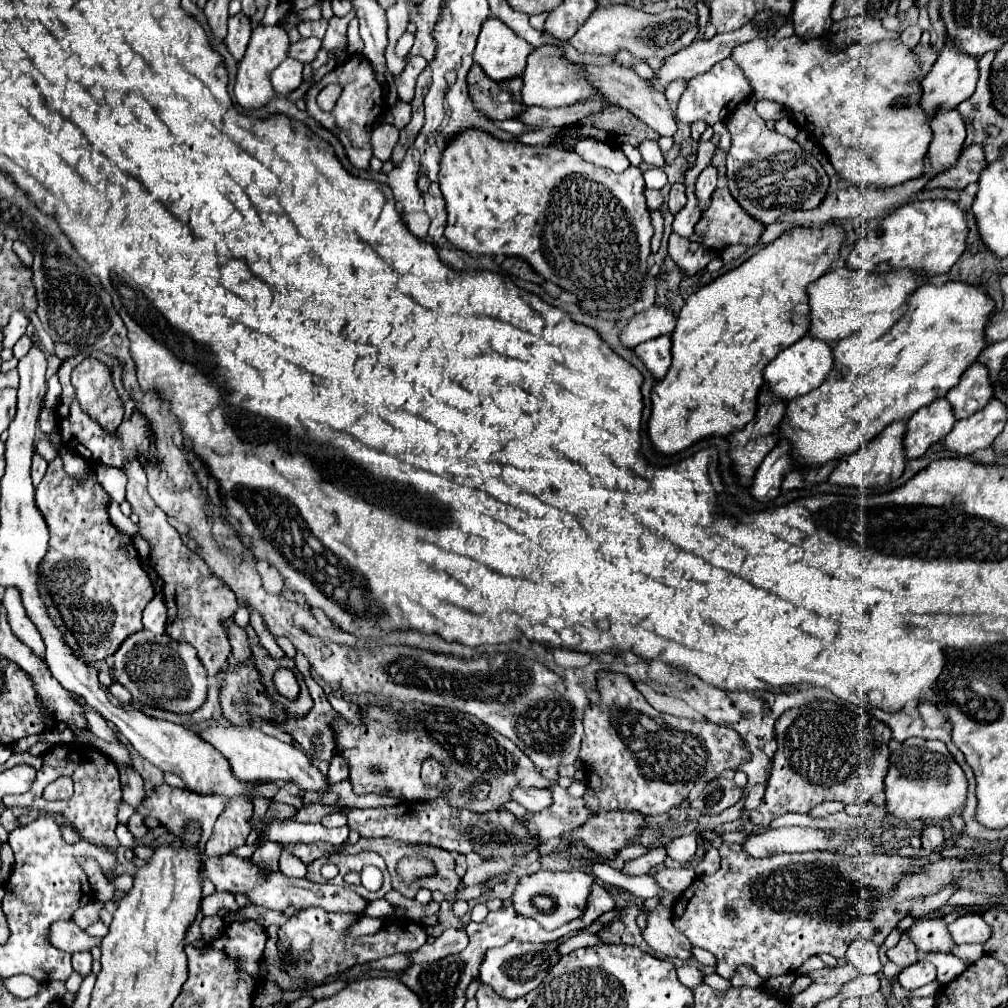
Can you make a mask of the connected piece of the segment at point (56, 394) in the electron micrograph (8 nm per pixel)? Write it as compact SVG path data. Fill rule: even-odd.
M54 374L50 380L48 380L48 392L46 392L46 402L44 402L44 406L48 406L48 408L56 408L58 406L58 402L60 402L60 382L58 382L58 376Z

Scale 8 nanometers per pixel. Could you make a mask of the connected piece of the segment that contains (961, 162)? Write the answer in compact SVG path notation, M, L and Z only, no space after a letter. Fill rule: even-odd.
M972 144L962 150L956 166L946 170L944 174L934 176L928 184L926 190L934 188L952 188L952 190L962 190L972 182L978 182L980 172L988 166L984 160L984 148L980 144Z

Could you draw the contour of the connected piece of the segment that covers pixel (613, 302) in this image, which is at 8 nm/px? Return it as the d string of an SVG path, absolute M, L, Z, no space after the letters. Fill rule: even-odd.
M466 130L442 154L440 190L448 210L444 234L458 250L470 256L522 258L544 280L574 294L580 310L588 314L622 310L638 300L648 270L650 238L654 234L640 168L630 166L616 174L582 160L574 152L562 152L556 146L498 142L486 132Z

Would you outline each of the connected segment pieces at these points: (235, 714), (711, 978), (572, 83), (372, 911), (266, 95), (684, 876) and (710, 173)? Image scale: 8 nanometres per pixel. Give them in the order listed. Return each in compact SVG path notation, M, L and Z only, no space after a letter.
M252 664L228 666L222 672L226 686L220 688L220 706L222 714L236 726L250 724L250 716L262 720L284 718L284 710L276 710L272 702L264 700L264 686L260 674Z
M716 972L704 976L704 984L710 984L710 986L712 986L714 990L718 990L718 992L724 992L724 990L730 988L730 982L728 982L726 978L720 978Z
M552 46L536 48L528 56L528 66L526 66L526 72L524 72L524 78L522 78L524 80L524 86L522 86L522 104L524 106L560 108L560 106L568 106L568 104L574 104L582 98L596 94L596 90L592 90L592 86L588 86L588 82L584 82L584 78L580 78L578 66L568 70L564 66L564 62L552 62L548 58L548 54L560 54L562 56L562 52L558 48L552 48Z
M382 898L382 900L372 900L372 902L368 902L364 914L366 914L366 916L380 918L380 920L390 920L390 918L394 916L394 910L392 910L392 904L388 904L388 902Z
M258 26L252 32L246 54L238 64L236 84L234 84L234 96L236 96L236 102L242 108L250 108L250 110L264 108L274 98L274 90L272 90L272 84L270 84L270 72L280 62L284 62L284 58L288 56L286 54L288 46L290 46L290 40L288 40L288 34L282 26Z
M664 868L662 872L658 872L654 876L658 880L658 884L666 890L672 890L678 894L678 890L684 890L694 878L694 868L678 868L678 870L670 870L670 868Z
M708 166L698 178L696 178L696 202L698 202L698 208L700 210L706 210L708 208L708 202L710 202L710 196L712 192L716 190L716 182L718 182L718 174L716 174L716 168L714 166Z

